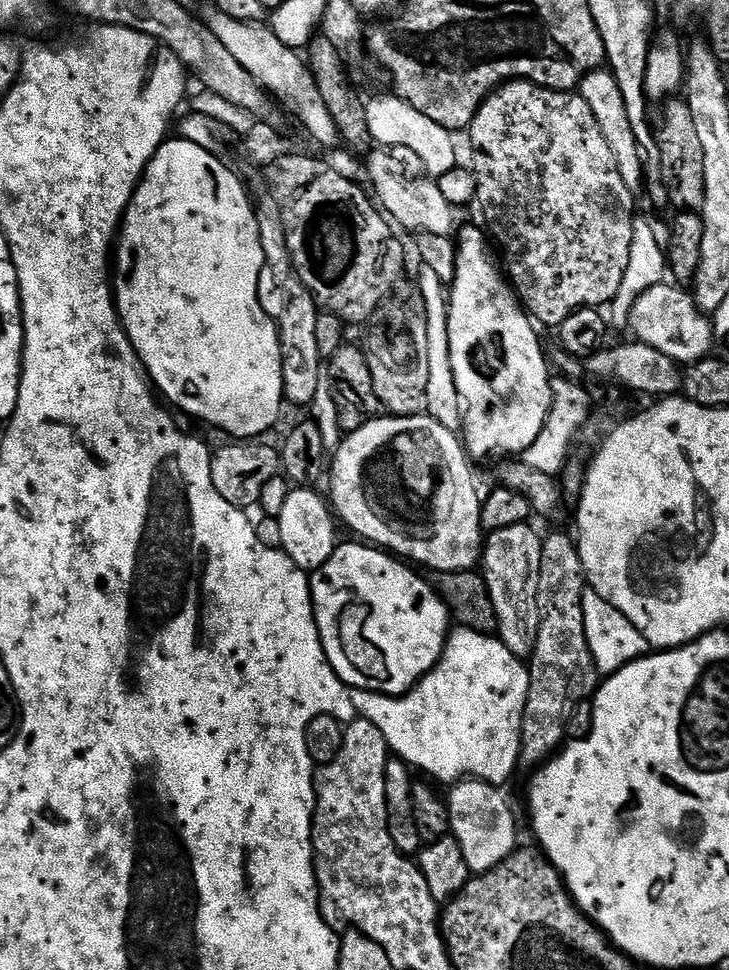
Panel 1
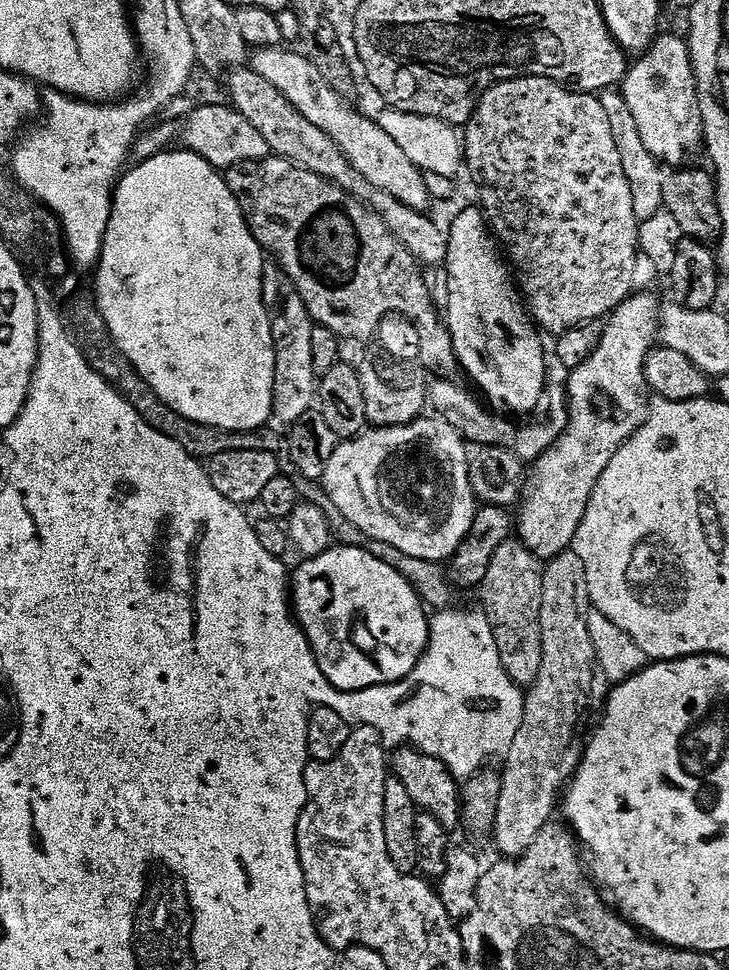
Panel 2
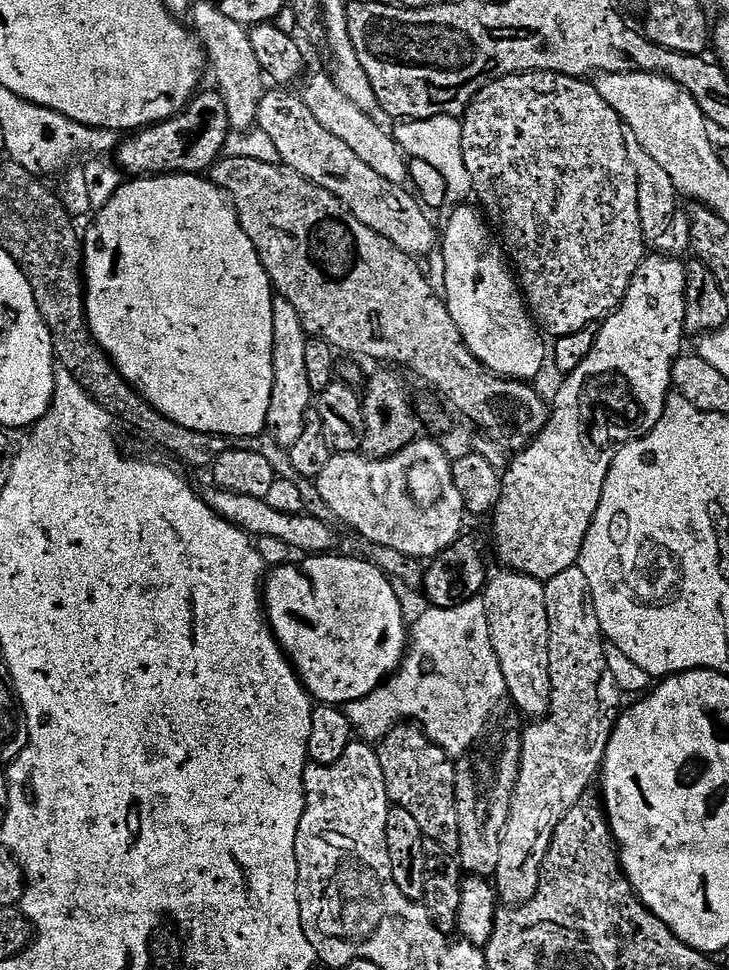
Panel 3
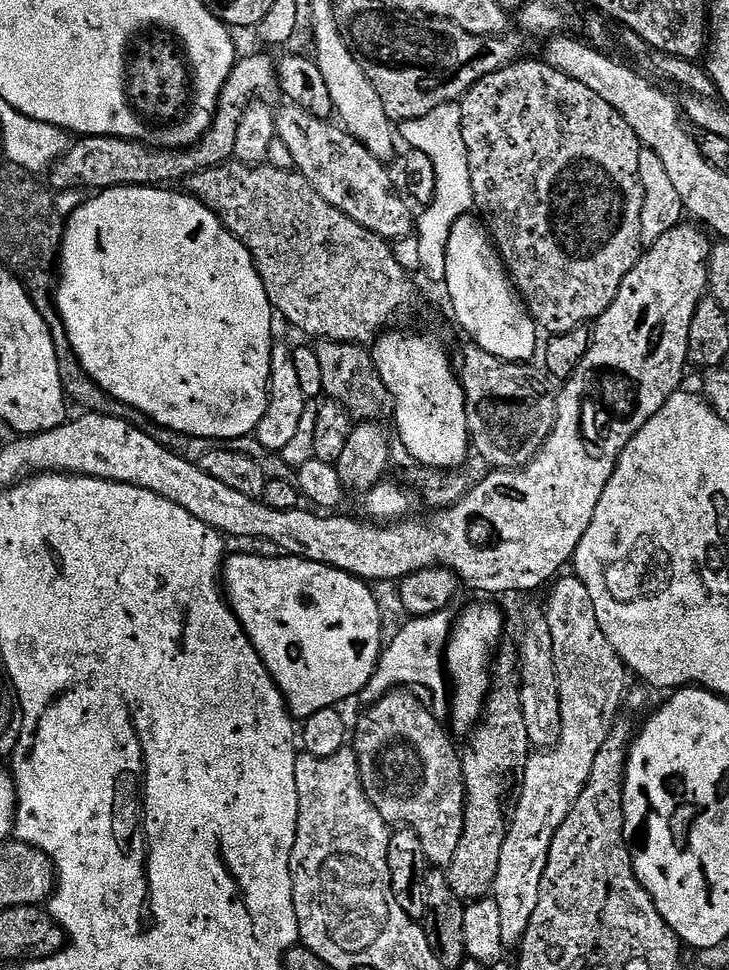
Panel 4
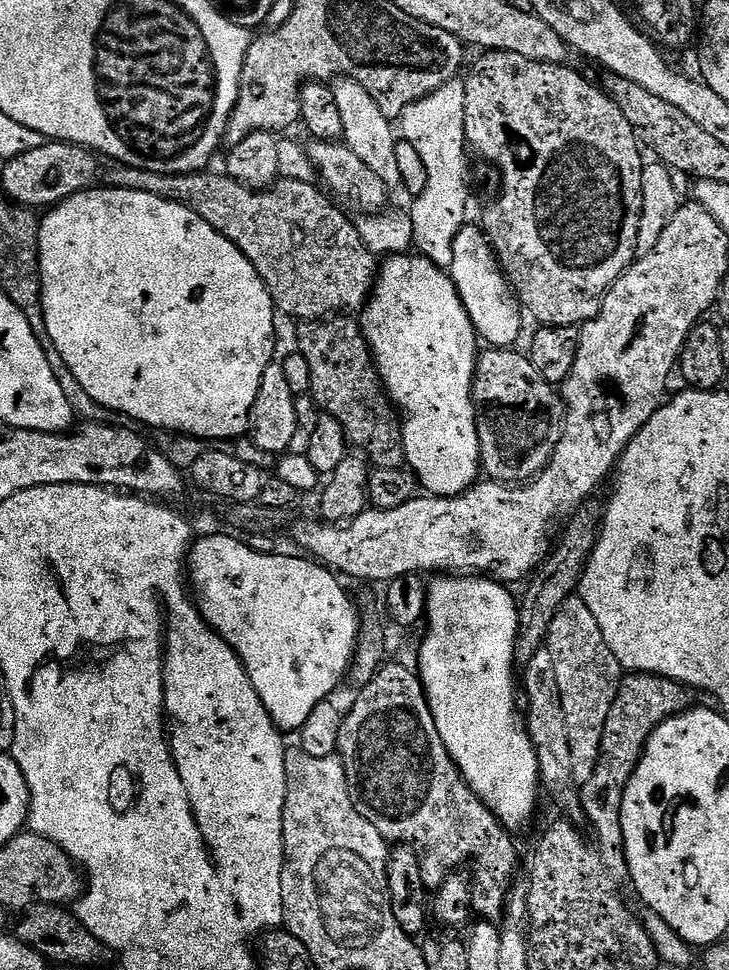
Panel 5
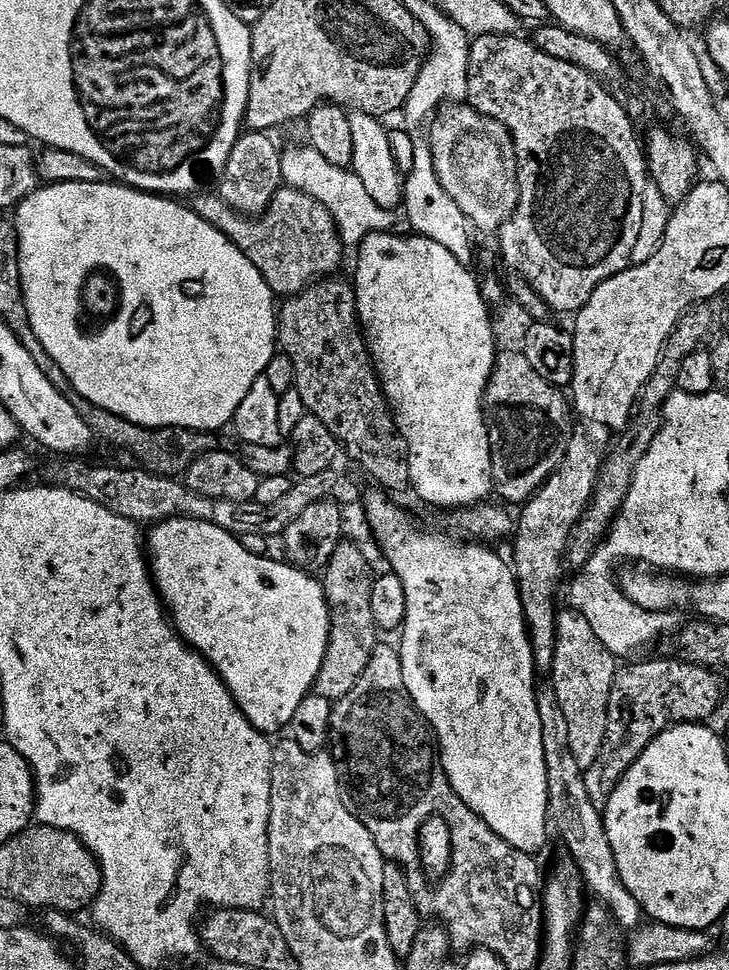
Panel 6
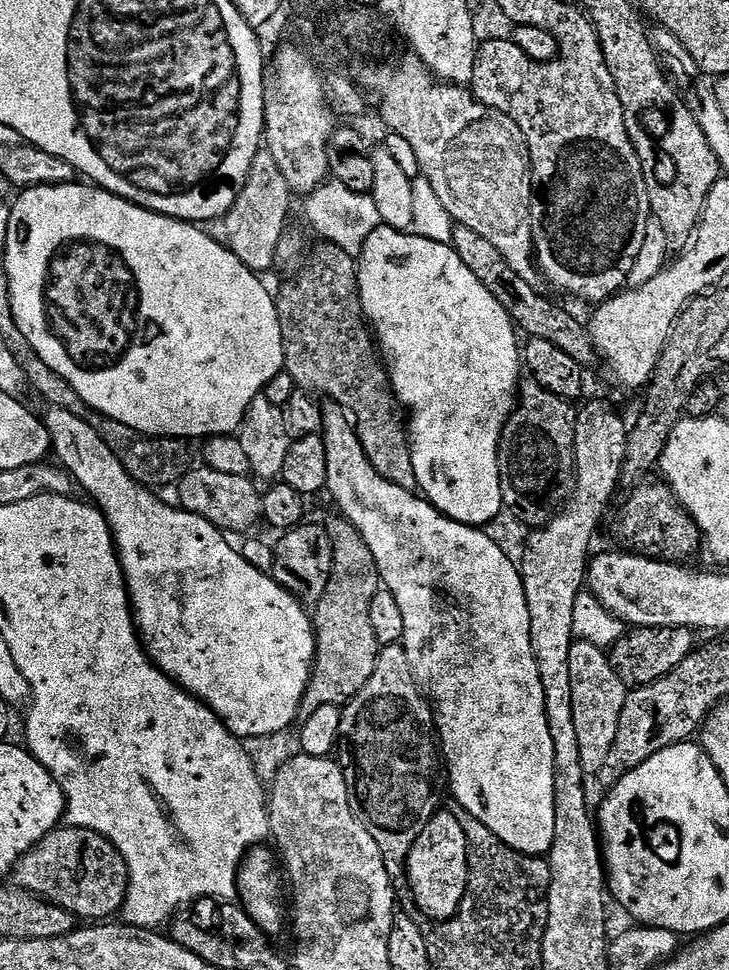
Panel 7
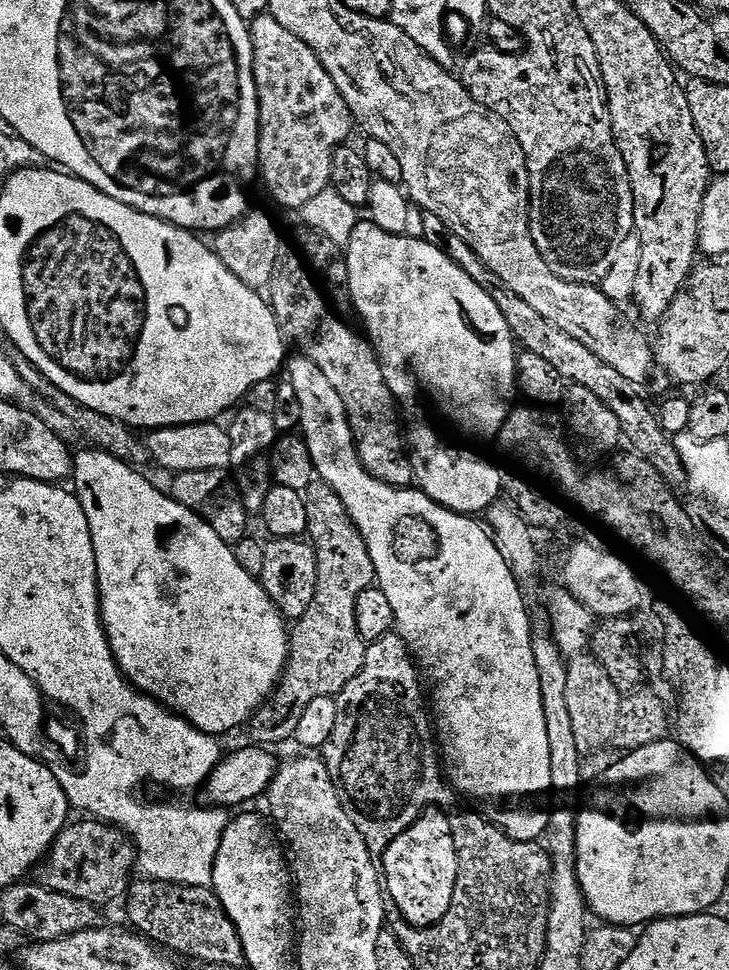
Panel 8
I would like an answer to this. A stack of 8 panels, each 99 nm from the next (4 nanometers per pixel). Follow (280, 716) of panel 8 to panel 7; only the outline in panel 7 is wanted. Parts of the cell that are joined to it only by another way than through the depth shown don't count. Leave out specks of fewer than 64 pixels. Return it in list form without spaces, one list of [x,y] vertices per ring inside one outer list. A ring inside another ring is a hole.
[[[353,533],[351,535],[352,540],[339,540],[335,539],[332,544],[332,574],[327,580],[326,590],[323,591],[323,596],[319,602],[313,607],[313,631],[316,634],[316,658],[312,665],[312,678],[308,682],[305,696],[312,698],[316,701],[316,704],[320,706],[333,706],[335,708],[341,707],[348,703],[357,692],[362,690],[362,686],[366,686],[366,682],[370,678],[370,674],[374,674],[376,669],[376,660],[380,656],[380,650],[382,647],[381,641],[376,641],[376,634],[378,634],[378,628],[371,622],[371,610],[370,606],[372,601],[377,596],[381,589],[382,581],[380,573],[377,570],[377,564],[374,562],[374,554],[370,554],[369,548],[365,544],[365,540],[360,535]]]

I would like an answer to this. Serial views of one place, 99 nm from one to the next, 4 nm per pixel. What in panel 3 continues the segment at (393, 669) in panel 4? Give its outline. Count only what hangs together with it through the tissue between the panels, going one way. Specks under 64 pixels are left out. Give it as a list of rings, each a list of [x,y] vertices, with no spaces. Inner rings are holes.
[[[463,599],[453,608],[426,608],[411,625],[408,651],[400,667],[379,690],[355,705],[356,713],[350,719],[360,727],[365,741],[379,742],[390,729],[407,721],[407,716],[413,716],[438,747],[460,758],[485,735],[484,727],[496,703],[508,696],[508,687],[492,645],[483,599]]]

